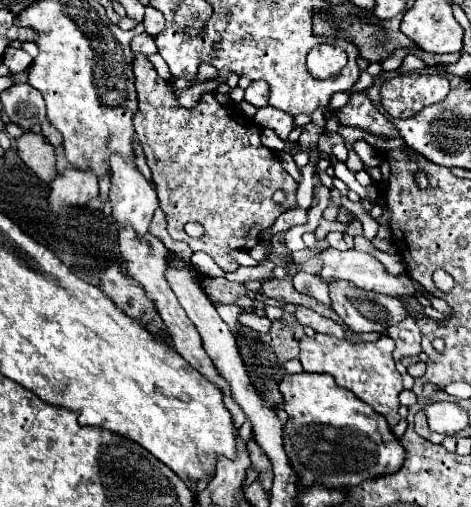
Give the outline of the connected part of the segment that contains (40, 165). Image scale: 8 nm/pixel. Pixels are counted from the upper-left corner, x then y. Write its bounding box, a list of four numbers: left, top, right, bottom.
[17,131,57,183]

